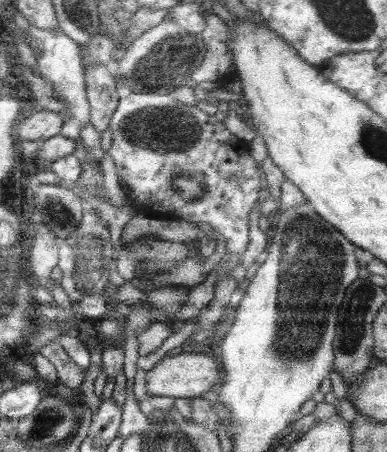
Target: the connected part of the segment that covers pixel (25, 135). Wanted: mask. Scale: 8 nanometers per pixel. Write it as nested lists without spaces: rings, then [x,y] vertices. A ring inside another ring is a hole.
[[[40,110],[21,118],[18,123],[17,136],[20,142],[33,140],[42,142],[59,134],[64,118],[59,113]]]

